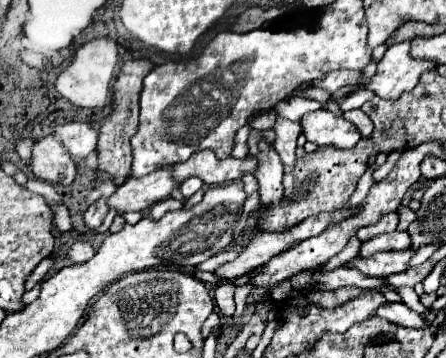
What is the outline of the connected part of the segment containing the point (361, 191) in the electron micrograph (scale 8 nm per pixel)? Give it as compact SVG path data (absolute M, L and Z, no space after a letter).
M374 163L366 170L366 172L362 175L362 177L358 181L354 194L342 209L344 208L350 209L356 207L361 204L364 198L366 198L372 184L374 184L372 174L377 169L377 167L378 166Z

